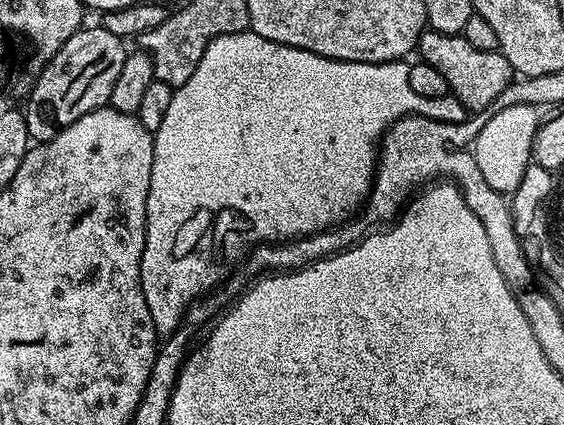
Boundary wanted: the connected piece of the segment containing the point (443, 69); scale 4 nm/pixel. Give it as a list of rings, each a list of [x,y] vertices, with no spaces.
[[[425,29],[420,35],[418,55],[423,62],[429,63],[442,77],[446,77],[449,92],[462,101],[462,105],[469,113],[481,113],[497,102],[507,87],[514,82],[514,72],[510,61],[498,51],[477,49],[470,45],[463,34],[451,35]]]

